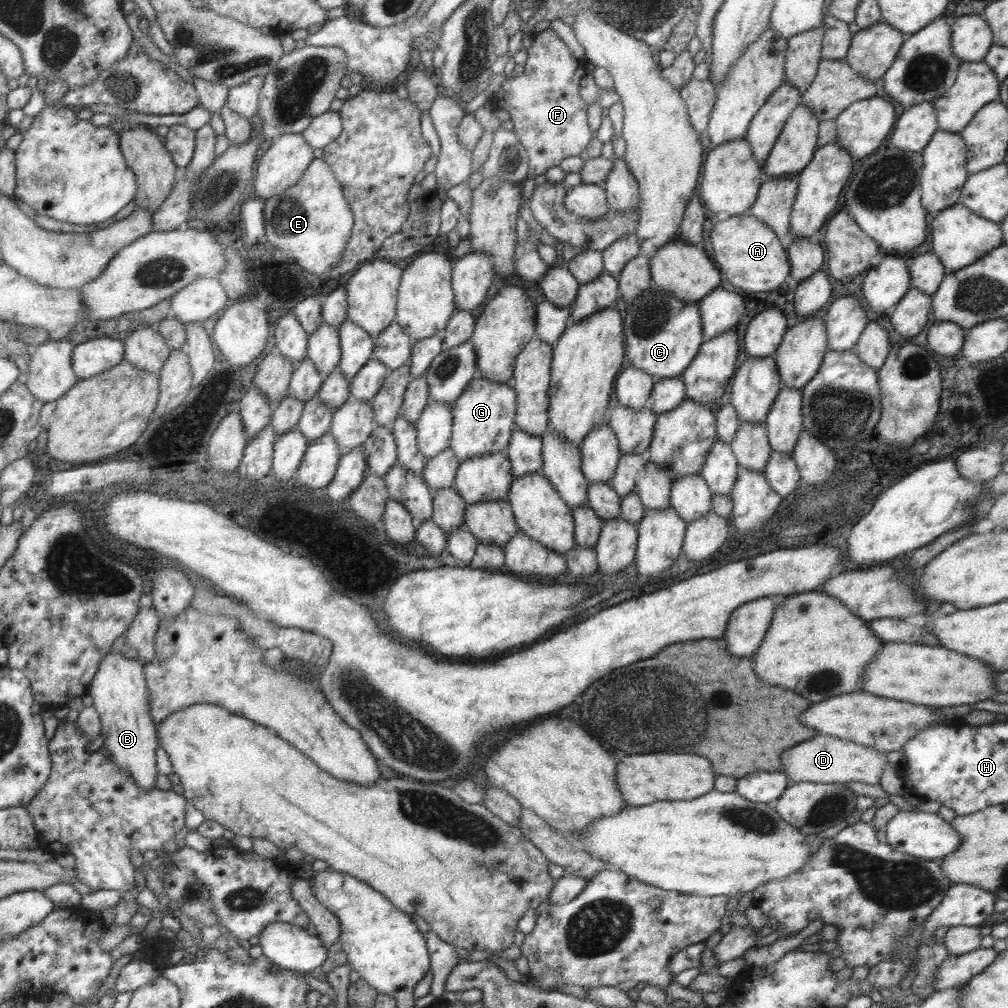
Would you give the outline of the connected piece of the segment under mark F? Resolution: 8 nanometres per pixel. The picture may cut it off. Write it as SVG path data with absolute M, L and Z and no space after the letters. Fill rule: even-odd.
M550 27L539 34L531 33L525 47L527 59L523 74L507 77L495 98L497 108L508 112L513 134L527 152L529 170L526 176L534 178L563 159L581 154L595 132L587 125L587 105L579 96L580 80L586 75L582 60L573 56Z

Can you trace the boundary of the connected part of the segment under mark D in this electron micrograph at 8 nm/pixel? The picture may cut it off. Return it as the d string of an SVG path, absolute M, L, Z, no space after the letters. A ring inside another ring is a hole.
M815 734L811 738L782 750L778 757L788 784L795 782L839 784L849 781L877 784L884 765L887 764L887 753L827 734Z

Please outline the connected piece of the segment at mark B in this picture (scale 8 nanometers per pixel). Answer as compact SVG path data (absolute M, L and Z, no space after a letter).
M110 649L98 662L87 693L91 696L92 705L98 712L100 732L104 738L102 746L112 754L111 762L115 762L115 768L125 770L141 790L151 790L151 788L155 788L155 777L158 774L155 767L155 749L158 747L158 738L156 733L157 724L151 720L148 711L148 692L145 683L142 664L136 658L128 659L122 651L117 652Z

